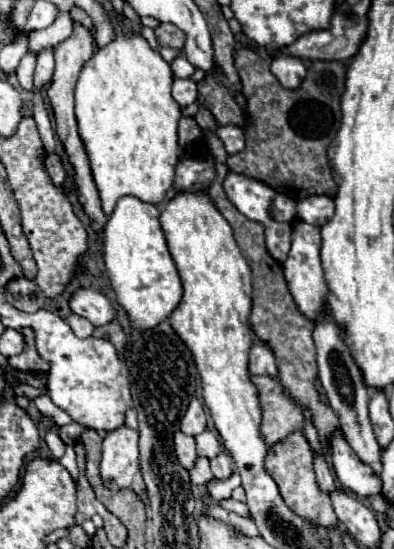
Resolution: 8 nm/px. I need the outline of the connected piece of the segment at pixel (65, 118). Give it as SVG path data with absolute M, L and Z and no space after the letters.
M75 22L71 36L55 46L55 74L53 74L53 82L51 82L49 90L47 90L47 96L49 96L49 102L51 102L53 112L55 112L57 134L63 140L63 146L65 146L65 150L69 154L69 160L71 160L71 164L75 168L75 184L77 184L77 190L79 190L79 202L83 204L85 212L93 220L93 228L101 234L103 224L105 224L105 214L101 210L101 200L97 196L97 188L95 188L95 182L93 182L93 176L91 176L89 156L87 156L83 140L81 140L81 136L77 132L77 118L75 118L75 112L73 112L73 106L75 106L75 98L73 98L75 96L75 84L77 84L77 78L79 78L81 66L93 56L93 44L95 44L95 28L85 28L83 24Z

